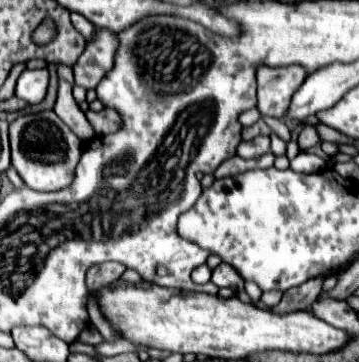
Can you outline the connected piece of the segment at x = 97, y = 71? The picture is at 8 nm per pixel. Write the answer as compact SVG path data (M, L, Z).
M95 27L95 33L87 41L83 55L73 65L75 85L83 89L95 89L99 81L111 71L115 63L117 47L119 47L119 39L113 31Z

